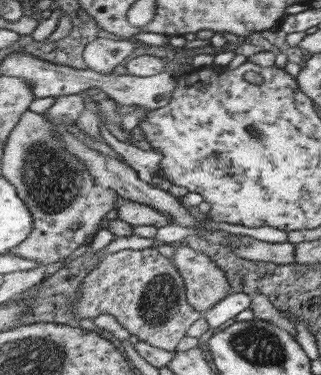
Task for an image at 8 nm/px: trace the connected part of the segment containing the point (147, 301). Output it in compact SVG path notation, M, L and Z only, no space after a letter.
M156 248L124 249L106 255L84 279L79 302L69 308L72 322L84 324L87 319L110 314L130 335L176 353L186 329L200 317L200 311L195 311L184 297L182 279L174 260L164 257Z

